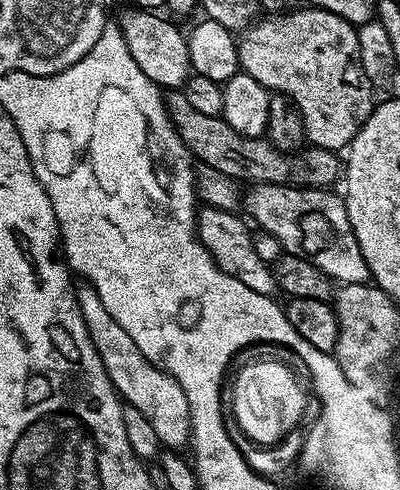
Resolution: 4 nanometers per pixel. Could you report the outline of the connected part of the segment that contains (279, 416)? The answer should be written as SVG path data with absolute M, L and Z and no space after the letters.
M241 364L235 378L234 399L229 404L229 412L238 428L251 442L261 446L275 446L283 439L305 416L301 407L301 394L291 380L291 376L279 364Z

